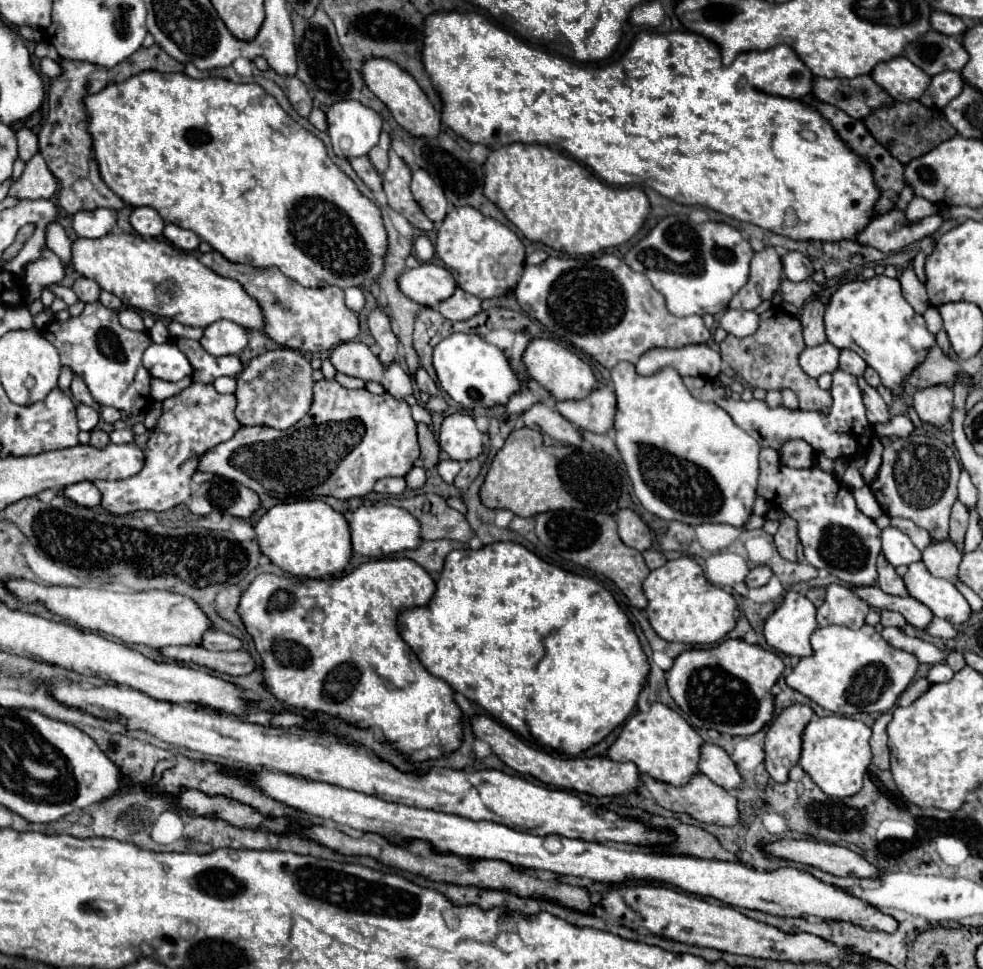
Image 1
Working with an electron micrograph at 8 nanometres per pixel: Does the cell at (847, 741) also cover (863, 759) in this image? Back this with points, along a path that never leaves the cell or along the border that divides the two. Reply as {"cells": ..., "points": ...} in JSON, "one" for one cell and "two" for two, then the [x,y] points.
{"cells":"one","points":[[861,753]]}

